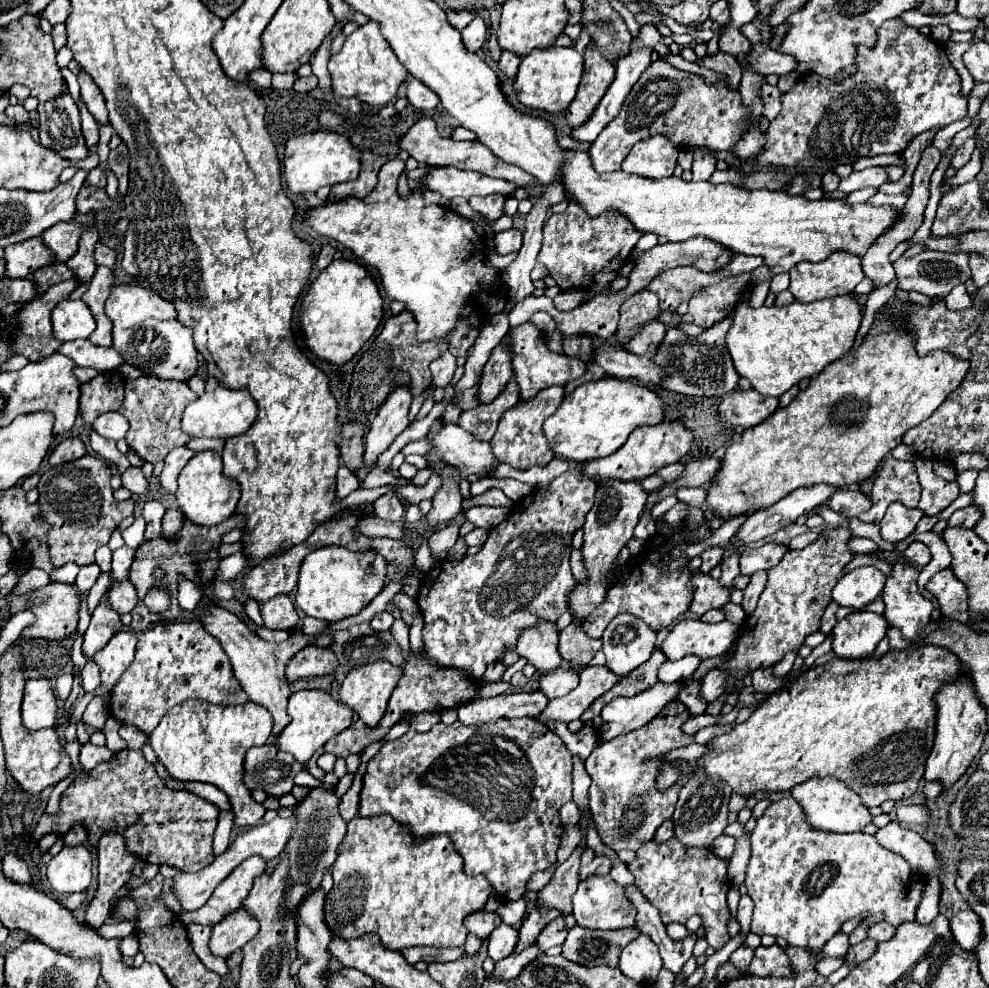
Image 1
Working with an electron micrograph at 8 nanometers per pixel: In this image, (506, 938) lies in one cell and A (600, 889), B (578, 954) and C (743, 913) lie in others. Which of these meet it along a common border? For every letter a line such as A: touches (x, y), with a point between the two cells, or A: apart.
A: apart
B: apart
C: apart

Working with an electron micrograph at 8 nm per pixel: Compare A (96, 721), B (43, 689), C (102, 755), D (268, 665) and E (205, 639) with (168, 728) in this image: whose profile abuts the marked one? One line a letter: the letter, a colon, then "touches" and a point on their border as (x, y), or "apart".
A: apart
B: apart
C: apart
D: touches (268, 711)
E: touches (197, 699)

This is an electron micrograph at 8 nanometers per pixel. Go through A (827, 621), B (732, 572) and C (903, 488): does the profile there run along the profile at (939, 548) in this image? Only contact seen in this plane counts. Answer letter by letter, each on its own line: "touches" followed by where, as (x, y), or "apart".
A: apart
B: apart
C: apart

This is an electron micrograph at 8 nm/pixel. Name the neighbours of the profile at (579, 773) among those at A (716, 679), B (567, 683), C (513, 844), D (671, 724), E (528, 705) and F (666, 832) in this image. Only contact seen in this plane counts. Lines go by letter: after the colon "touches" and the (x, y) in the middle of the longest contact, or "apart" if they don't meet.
A: apart
B: apart
C: touches (572, 777)
D: touches (589, 785)
E: apart
F: apart

